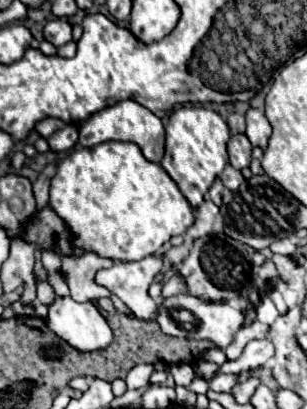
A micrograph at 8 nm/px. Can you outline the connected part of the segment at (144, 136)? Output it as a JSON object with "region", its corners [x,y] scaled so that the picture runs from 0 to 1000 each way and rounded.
{"region":[[[407,242],[388,247],[309,281],[296,281],[296,291],[283,291],[283,301],[270,301],[270,311],[257,315],[257,355],[264,359],[309,359],[322,350],[342,345],[420,345],[459,359],[466,379],[485,394],[518,399],[537,379],[537,315],[531,301],[511,281],[498,281],[479,262],[453,257],[446,247]]]}

